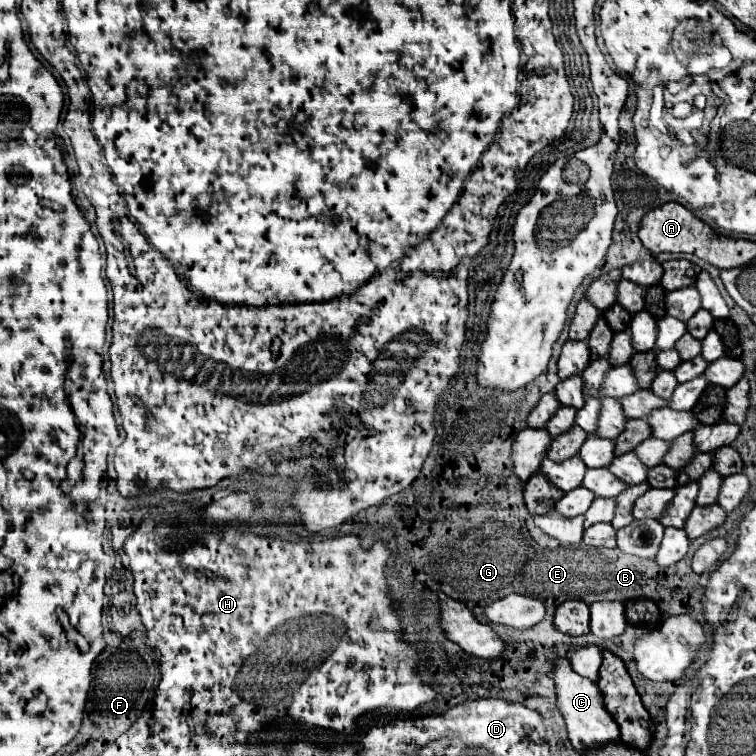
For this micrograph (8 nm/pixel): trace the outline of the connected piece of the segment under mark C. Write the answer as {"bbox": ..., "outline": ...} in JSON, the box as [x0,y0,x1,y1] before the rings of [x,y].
{"bbox":[554,659,620,755],"outline":[[[558,659],[554,665],[554,673],[556,673],[554,681],[558,693],[558,709],[564,715],[568,737],[576,753],[582,755],[584,751],[596,751],[600,747],[606,747],[608,741],[620,741],[620,725],[616,723],[614,715],[608,713],[608,709],[604,707],[604,695],[600,687],[594,681],[578,675],[568,663],[568,659]]]}

